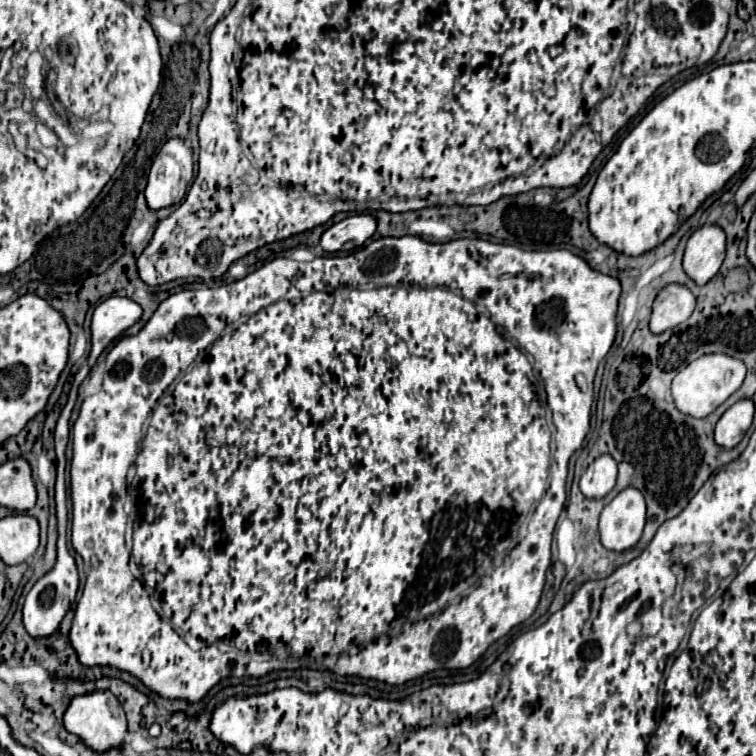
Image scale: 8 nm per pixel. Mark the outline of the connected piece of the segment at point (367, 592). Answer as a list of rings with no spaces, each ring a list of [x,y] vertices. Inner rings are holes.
[[[410,235],[400,239],[382,237],[354,253],[316,257],[310,263],[298,263],[280,257],[230,285],[170,295],[158,305],[152,319],[140,329],[138,335],[120,339],[106,355],[106,375],[102,389],[100,393],[84,399],[72,429],[72,547],[78,555],[82,555],[82,559],[86,559],[86,565],[90,565],[84,593],[76,605],[70,629],[70,643],[78,655],[78,661],[86,667],[108,665],[128,671],[152,693],[164,699],[184,699],[188,703],[198,703],[226,677],[264,677],[276,669],[298,669],[306,665],[312,665],[310,669],[330,669],[344,677],[362,677],[390,685],[402,685],[406,681],[420,679],[436,669],[470,667],[494,641],[504,637],[512,627],[520,625],[536,611],[544,589],[546,569],[550,565],[550,545],[555,526],[566,501],[564,485],[568,461],[580,449],[590,429],[594,399],[592,381],[598,363],[606,357],[614,343],[618,297],[618,279],[590,269],[582,257],[564,249],[522,251],[514,245],[496,245],[482,239],[426,243],[420,237]],[[151,414],[152,421],[138,453],[142,425]],[[552,415],[558,431],[554,461],[550,463],[550,433],[555,433],[556,429],[551,423],[547,424],[548,431],[542,429],[542,418],[552,418]],[[134,459],[136,476],[140,478],[140,499],[132,535],[132,559],[136,561],[144,581],[148,579],[146,575],[156,581],[154,589],[160,595],[162,615],[174,621],[184,633],[192,633],[204,641],[200,651],[192,651],[172,629],[172,625],[162,621],[162,617],[152,609],[148,593],[130,571],[130,555],[124,547],[124,504],[127,499],[124,481],[126,471]],[[112,481],[120,485],[121,498],[116,498],[116,485],[112,485]],[[530,513],[534,515],[528,523],[524,555],[510,555],[516,551],[516,547],[508,551],[508,539],[514,539],[512,521]],[[220,641],[234,645],[236,651],[222,653],[216,647]],[[266,651],[272,653],[272,659],[268,661],[262,657]]]

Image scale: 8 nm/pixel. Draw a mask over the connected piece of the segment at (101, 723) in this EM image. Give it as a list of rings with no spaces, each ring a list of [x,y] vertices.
[[[96,691],[90,695],[74,697],[64,713],[64,727],[68,733],[74,733],[76,737],[80,737],[80,741],[94,753],[106,753],[110,749],[120,749],[124,743],[124,735],[128,731],[124,709],[110,691],[102,691],[102,693]]]

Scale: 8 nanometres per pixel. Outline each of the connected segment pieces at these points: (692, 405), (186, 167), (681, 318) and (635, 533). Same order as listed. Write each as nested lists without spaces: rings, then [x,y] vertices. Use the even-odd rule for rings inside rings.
[[[712,353],[704,355],[690,365],[686,365],[672,381],[672,397],[676,403],[676,409],[684,415],[692,415],[696,419],[708,417],[716,407],[720,407],[732,393],[736,393],[744,381],[746,367],[740,359]]]
[[[170,139],[156,155],[148,185],[144,191],[146,203],[152,211],[172,207],[182,201],[192,179],[192,149],[180,141]]]
[[[666,285],[654,299],[650,331],[664,333],[680,323],[684,323],[694,311],[696,299],[686,285]]]
[[[638,489],[618,493],[600,513],[600,543],[608,551],[628,551],[640,537],[646,523],[646,503]]]

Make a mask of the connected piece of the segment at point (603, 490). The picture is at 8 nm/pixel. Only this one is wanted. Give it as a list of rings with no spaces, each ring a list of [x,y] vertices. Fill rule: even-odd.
[[[610,455],[598,457],[590,471],[584,471],[580,479],[580,491],[588,499],[602,499],[606,497],[616,485],[616,461]]]

